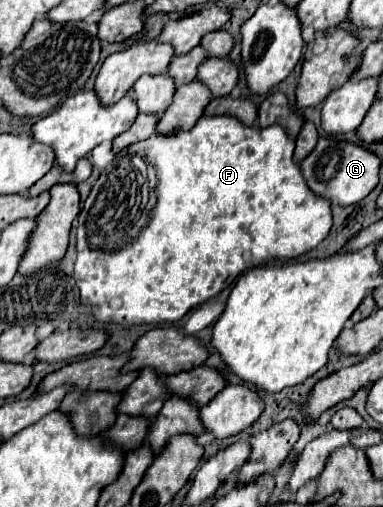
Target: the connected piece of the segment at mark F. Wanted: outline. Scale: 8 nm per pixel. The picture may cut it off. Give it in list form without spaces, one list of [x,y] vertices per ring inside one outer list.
[[[204,115],[190,131],[178,131],[170,135],[158,133],[144,141],[128,145],[100,173],[78,215],[78,259],[74,265],[74,279],[80,289],[82,303],[100,309],[98,321],[112,319],[122,327],[142,325],[142,323],[176,323],[190,309],[216,297],[222,289],[234,283],[236,277],[246,269],[270,263],[274,259],[294,259],[314,249],[328,235],[332,227],[332,209],[330,209],[332,203],[328,203],[326,199],[318,199],[318,195],[312,195],[312,191],[308,191],[308,183],[304,183],[304,177],[300,175],[300,165],[292,159],[294,145],[296,141],[288,135],[288,131],[284,131],[284,127],[276,125],[248,127],[240,123],[240,119],[236,119],[234,115],[216,115],[216,117]]]

